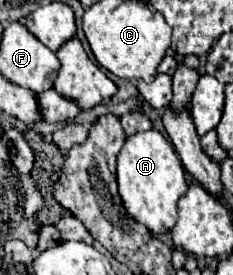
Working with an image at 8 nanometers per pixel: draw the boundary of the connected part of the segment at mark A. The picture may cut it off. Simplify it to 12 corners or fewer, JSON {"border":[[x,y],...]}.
{"border":[[158,132],[126,138],[118,194],[154,236],[176,224],[188,190]]}

